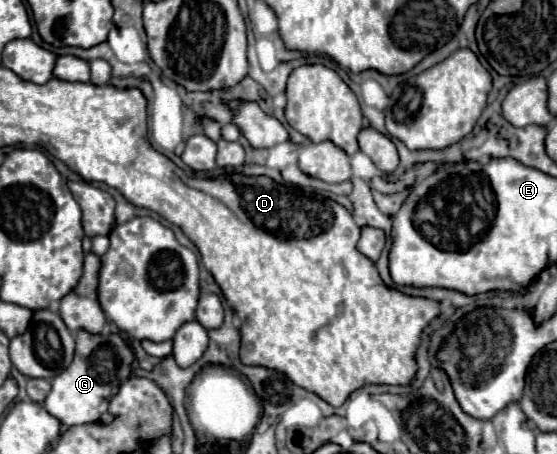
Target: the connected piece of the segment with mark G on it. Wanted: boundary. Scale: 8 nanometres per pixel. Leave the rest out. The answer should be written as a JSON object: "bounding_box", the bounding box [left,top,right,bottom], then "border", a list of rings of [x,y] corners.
{"bounding_box":[45,329,135,427],"border":[[[77,329],[75,341],[77,347],[73,363],[53,379],[49,397],[45,399],[45,409],[67,427],[99,421],[109,407],[109,399],[119,391],[121,383],[133,375],[131,363],[135,357],[129,343],[119,333],[93,335]]]}

